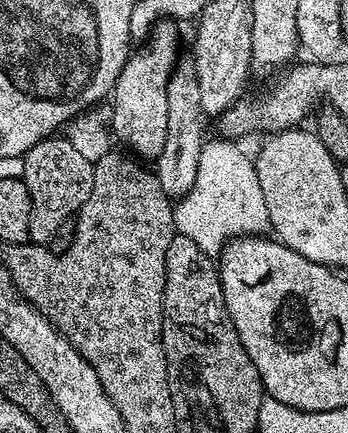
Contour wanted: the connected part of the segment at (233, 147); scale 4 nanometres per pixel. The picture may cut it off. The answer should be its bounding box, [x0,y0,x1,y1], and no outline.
[174,138,269,254]

